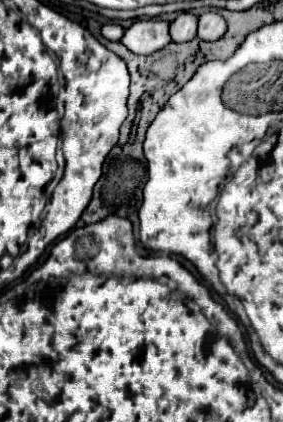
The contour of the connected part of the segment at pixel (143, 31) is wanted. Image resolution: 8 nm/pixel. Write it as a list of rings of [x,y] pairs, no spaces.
[[[139,20],[127,28],[121,40],[135,54],[153,54],[171,42],[169,22],[165,20]]]

